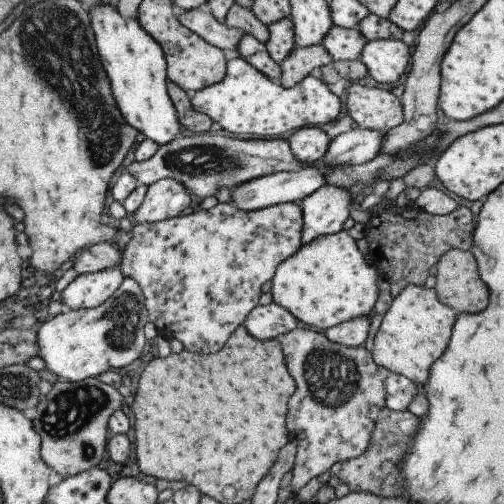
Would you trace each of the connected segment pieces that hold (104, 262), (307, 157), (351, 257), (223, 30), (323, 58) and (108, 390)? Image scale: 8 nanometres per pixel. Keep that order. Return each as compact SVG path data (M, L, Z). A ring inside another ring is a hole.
M112 241L90 245L72 259L72 268L81 275L108 267L116 267L116 262L121 262L122 253L122 250Z
M302 127L294 132L287 141L294 156L306 162L322 160L332 139L319 127Z
M342 229L340 232L319 236L308 244L303 244L296 254L283 260L273 276L271 298L277 305L287 308L288 312L291 312L300 322L304 322L306 326L312 324L314 328L324 330L351 318L368 315L378 298L376 283L379 275L376 267L366 263L364 254L360 252L354 238L348 234L348 231Z
M206 7L182 12L178 20L189 31L222 50L234 50L245 35L238 28L220 24Z
M322 43L309 47L295 46L279 64L281 77L278 83L284 88L291 87L308 76L314 68L330 65L332 61L330 53L322 46Z
M95 377L76 382L56 381L36 406L24 411L41 436L42 460L64 479L98 467L106 456L106 424L111 414L121 408L123 401L118 389Z

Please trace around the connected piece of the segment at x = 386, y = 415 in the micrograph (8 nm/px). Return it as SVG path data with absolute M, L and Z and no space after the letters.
M384 408L384 410L380 411L379 418L376 421L376 426L372 431L372 436L368 443L368 448L355 459L333 464L329 470L329 474L331 477L337 476L341 482L346 483L350 493L366 491L374 494L382 494L382 496L400 496L400 488L402 488L402 484L400 484L400 464L402 464L404 452L406 452L408 446L412 444L412 440L414 440L414 436L416 436L420 424L422 424L422 420L418 422L418 416L414 416L410 411L396 412Z

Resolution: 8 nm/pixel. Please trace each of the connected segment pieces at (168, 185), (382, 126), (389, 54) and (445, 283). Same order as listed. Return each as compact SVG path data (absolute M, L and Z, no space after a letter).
M165 178L152 183L140 208L134 213L137 224L160 222L189 211L196 201L178 180Z
M353 82L347 88L346 108L358 127L385 133L403 120L403 104L392 92Z
M375 39L362 49L360 60L378 82L394 84L411 63L409 39Z
M450 249L441 256L437 265L435 291L442 304L458 312L482 312L488 306L488 288L478 276L476 260L470 251Z

